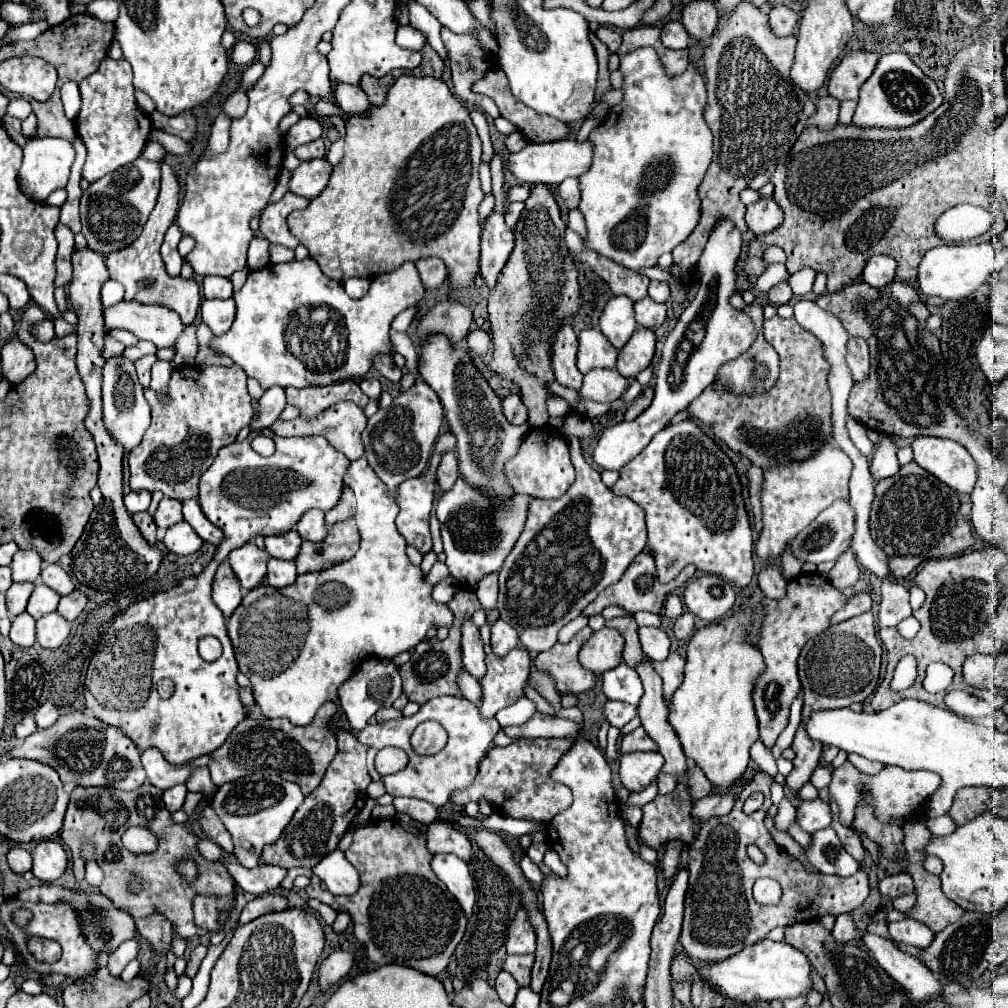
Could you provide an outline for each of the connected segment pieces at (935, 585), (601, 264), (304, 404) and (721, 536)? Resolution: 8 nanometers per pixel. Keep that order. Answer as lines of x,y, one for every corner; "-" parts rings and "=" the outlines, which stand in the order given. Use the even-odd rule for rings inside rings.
989,545
985,549
971,551
971,553
965,553
959,557
951,557
951,559
931,559
921,567
921,571
913,579
915,585
919,585
927,595
925,605
913,613
917,617
917,621
921,623
921,631
913,639
901,637
897,628
893,627
880,629
878,632
882,644
887,647
889,663
887,663
887,675
885,675
883,683
877,687
873,701
871,701
875,711
887,709
887,707
895,705
899,699
907,699
907,697
931,703
935,707
943,707
943,693
931,695
923,689
925,669
933,661
941,661
955,671
953,689
965,687
963,679
961,679
961,665
967,655
975,653
975,645
979,645
979,641
983,641
983,625
987,625
987,621
991,621
991,613
995,613
995,591
999,591
999,595
1003,597
1003,585
995,585
995,575
993,575
995,573
993,569
999,565
1007,565
1007,555
1001,549
997,551
993,545
-
905,655
915,655
917,679
909,689
893,691
889,683
893,679
893,671
895,671
897,663
=
583,249
579,253
571,253
571,256
575,261
587,263
611,287
613,295
627,295
633,301
647,297
649,279
645,275
631,271
631,269
623,269
615,261
611,261
607,257
599,257
587,249
=
341,381
341,383
331,383
323,387
305,387
305,389
295,389
287,387
287,401
295,407
301,409
301,417
309,419
319,415
323,409
339,403
339,401
353,401
359,407
367,405
365,393
361,393
359,385
355,381
=
687,419
687,421
681,421
681,423
673,425
673,427
667,427
667,429
659,431
659,433
651,439
651,443
649,443
635,459
631,459
631,461
621,469
621,477
619,477
619,481
613,485
611,491
613,491
615,495
625,495
625,497
633,499
635,503
639,503
639,505
645,509
645,521
647,521
647,531
649,531
647,549
651,551
651,555
653,555
653,559
655,559
655,565
657,565
657,579
659,579
661,583
673,581
685,565
695,565
695,567
697,567
699,571
703,571
703,573
725,577
727,581
731,581
731,583
737,585
737,587
745,587
745,585
751,581
751,577
753,577
753,559
751,559
751,555
753,555
753,537
751,537
749,517
747,517
747,511
745,511
745,505
743,505
743,497
741,497
741,483
739,483
739,477
737,477
737,471
735,471
731,459
713,443
713,439
709,439
709,437
699,429
699,425
697,425
695,421
-
669,561
675,561
675,565
673,565
673,567
667,567

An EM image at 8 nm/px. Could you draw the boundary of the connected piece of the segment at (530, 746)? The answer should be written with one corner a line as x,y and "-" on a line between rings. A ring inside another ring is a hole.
577,737
561,739
539,739
539,741
515,741
507,747
493,747
479,763
479,773
473,783
465,789
451,793
451,803
465,807
469,801
489,801
497,813
549,825
551,817
571,803
571,789
551,779
551,771
557,767
559,757
563,757
575,743

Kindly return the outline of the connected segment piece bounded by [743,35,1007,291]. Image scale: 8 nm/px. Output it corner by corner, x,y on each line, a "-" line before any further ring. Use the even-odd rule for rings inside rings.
997,35
991,45
975,41
957,51
947,67
943,105
907,129
867,127
867,131
861,131
857,125
843,123
837,123
829,131
821,131
815,125
805,127
791,147
787,163
779,163
771,177
771,183
775,185
775,203
779,203
783,209
785,219
771,233
757,235
755,241
751,241
743,265
745,275
759,277
763,273
763,249
769,245
779,245
787,253
789,275
801,271
803,267
821,271
827,275
827,291
839,291
845,285
851,285
861,275
867,257
877,253
891,255
897,261
901,281
915,281
921,257
931,247
941,245
941,239
933,231
937,217
959,203
971,203
987,209
993,215
989,237
999,237
999,233
1007,229
1007,221
991,185
987,185
987,179
983,179
983,141
989,137
989,125
997,125
997,115
1003,103
1007,103
1003,65
1005,57
1001,35

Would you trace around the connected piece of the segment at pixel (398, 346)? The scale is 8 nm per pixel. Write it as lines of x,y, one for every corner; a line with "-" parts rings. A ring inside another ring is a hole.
391,331
391,343
393,343
393,349
395,353
403,355
407,359
407,369
409,369
409,375
405,375
401,379
401,393
407,391
413,381
417,379
417,348
415,347
411,338
406,332

